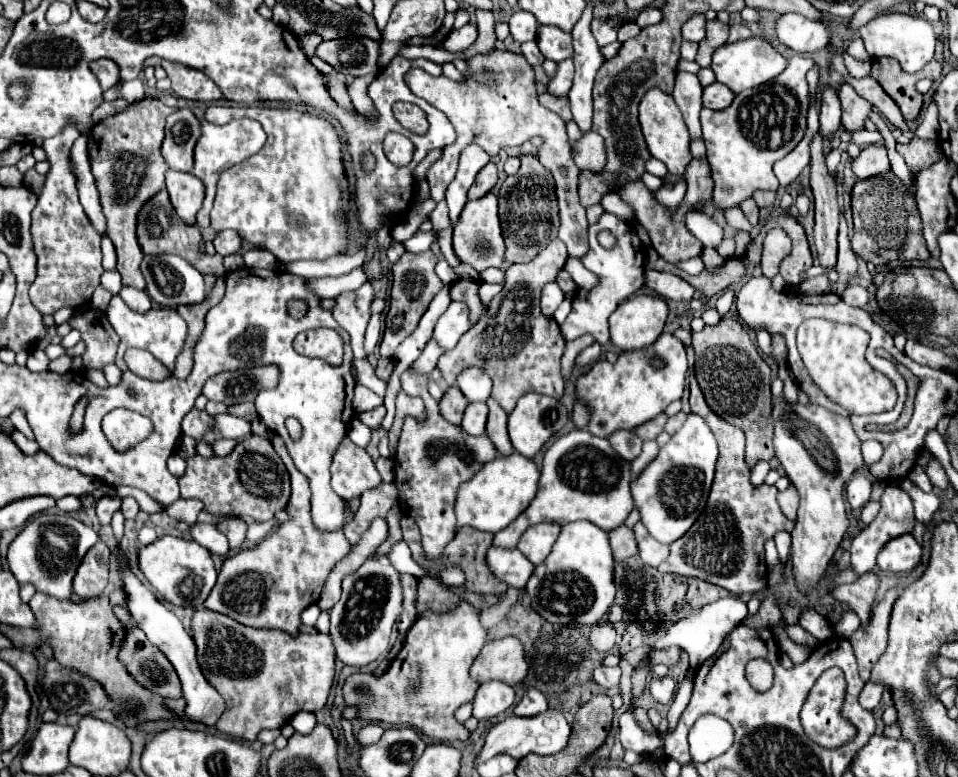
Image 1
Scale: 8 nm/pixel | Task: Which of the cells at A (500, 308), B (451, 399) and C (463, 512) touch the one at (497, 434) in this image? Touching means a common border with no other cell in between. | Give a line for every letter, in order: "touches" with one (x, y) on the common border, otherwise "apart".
A: touches (499, 404)
B: apart
C: touches (506, 455)

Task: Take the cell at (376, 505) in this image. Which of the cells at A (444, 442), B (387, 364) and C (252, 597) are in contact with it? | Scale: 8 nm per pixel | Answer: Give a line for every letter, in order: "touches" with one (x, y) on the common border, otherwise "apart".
A: touches (396, 492)
B: apart
C: touches (345, 536)

